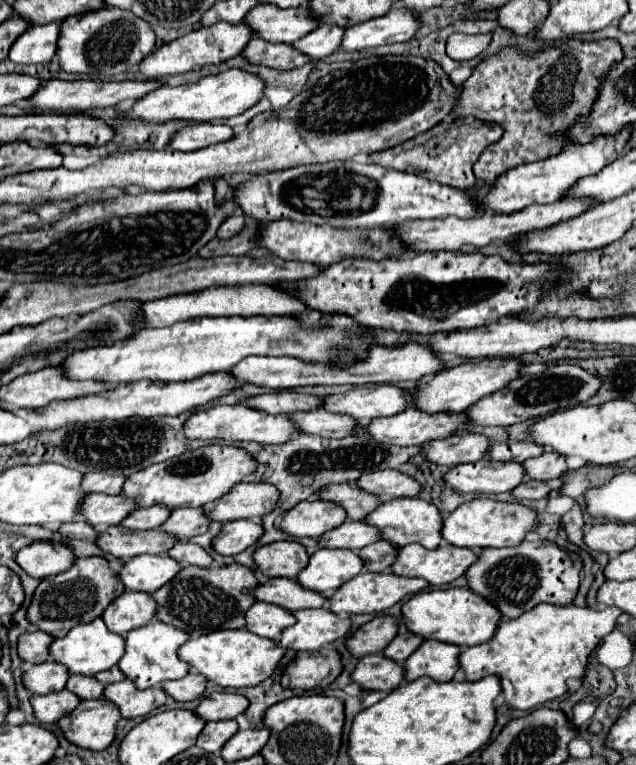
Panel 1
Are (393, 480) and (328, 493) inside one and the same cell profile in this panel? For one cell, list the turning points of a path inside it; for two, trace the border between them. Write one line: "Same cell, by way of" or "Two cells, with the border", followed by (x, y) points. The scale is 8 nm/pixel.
Two cells, with the border (354, 484), (360, 490), (372, 493), (382, 500)

